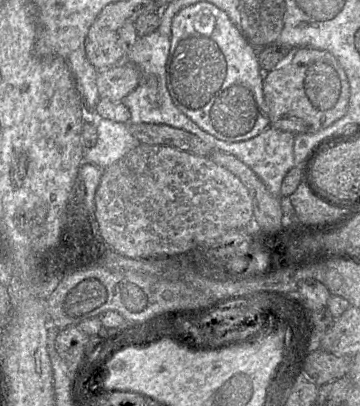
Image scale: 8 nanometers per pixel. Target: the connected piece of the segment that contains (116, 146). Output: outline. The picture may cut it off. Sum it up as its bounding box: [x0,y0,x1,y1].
[85,119,141,169]

